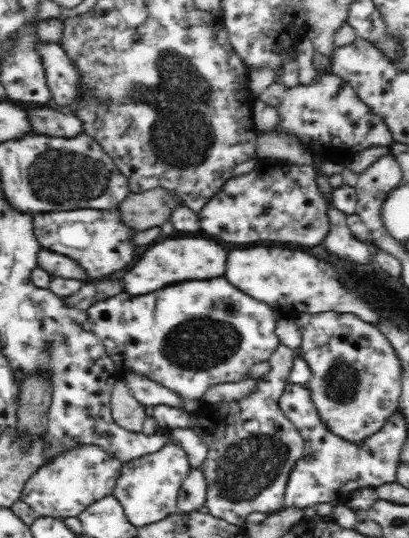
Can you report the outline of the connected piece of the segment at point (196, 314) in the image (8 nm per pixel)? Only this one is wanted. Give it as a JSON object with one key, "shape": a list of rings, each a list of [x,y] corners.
{"shape":[[[224,277],[184,281],[146,295],[130,295],[122,291],[108,299],[98,299],[86,310],[87,319],[82,330],[97,336],[122,375],[153,379],[183,399],[201,400],[212,384],[239,382],[252,365],[268,361],[281,343],[276,336],[276,322],[281,312],[246,295]]]}

